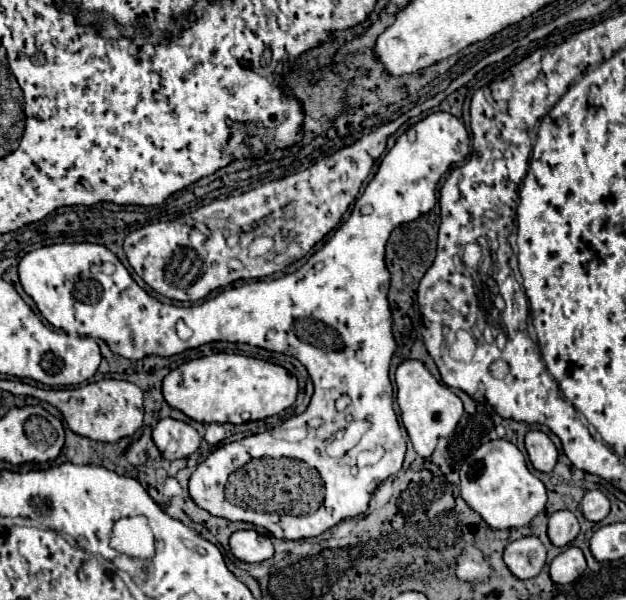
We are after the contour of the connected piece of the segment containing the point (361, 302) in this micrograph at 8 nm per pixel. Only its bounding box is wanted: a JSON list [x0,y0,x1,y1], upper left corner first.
[17,112,469,538]

